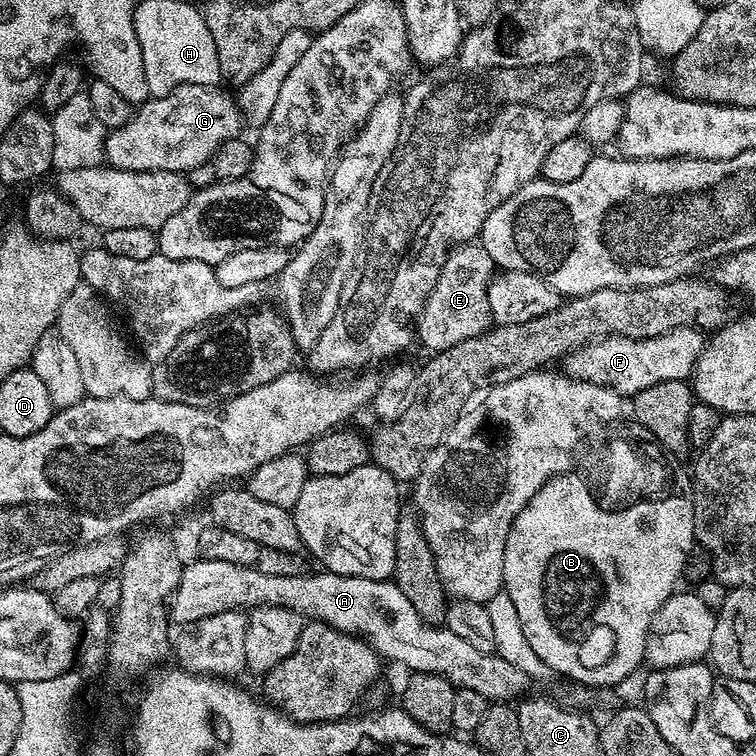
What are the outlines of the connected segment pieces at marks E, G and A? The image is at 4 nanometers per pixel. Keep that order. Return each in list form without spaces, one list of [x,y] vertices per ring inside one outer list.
[[[479,242],[457,244],[449,251],[444,265],[440,268],[438,280],[430,290],[420,319],[416,322],[415,335],[435,354],[450,346],[458,346],[458,342],[466,342],[466,338],[481,336],[493,327],[492,311],[488,301],[488,284],[497,271],[495,262],[486,254],[484,245]]]
[[[183,84],[170,94],[154,96],[144,101],[133,111],[130,122],[111,129],[104,138],[104,160],[107,167],[130,172],[153,172],[170,170],[191,174],[194,169],[209,163],[217,150],[227,140],[235,140],[241,135],[242,117],[237,101],[232,100],[220,86],[198,86]]]
[[[196,558],[193,564],[184,564],[184,573],[176,592],[167,603],[168,618],[173,625],[183,626],[222,612],[278,606],[294,610],[309,621],[321,620],[323,624],[349,632],[351,636],[359,636],[385,661],[393,660],[408,668],[409,673],[445,676],[453,688],[478,690],[478,694],[489,702],[515,701],[530,683],[528,673],[506,658],[491,652],[480,652],[475,646],[458,638],[458,634],[448,627],[425,622],[414,610],[410,598],[398,590],[395,579],[354,578],[323,570],[315,571],[282,578],[278,574],[262,574],[254,566],[247,568],[234,566],[234,562]]]

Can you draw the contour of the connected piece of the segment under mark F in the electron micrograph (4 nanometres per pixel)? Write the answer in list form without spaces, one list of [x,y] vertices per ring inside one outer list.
[[[695,326],[675,328],[661,336],[641,340],[629,336],[606,336],[568,353],[562,361],[562,371],[576,380],[594,382],[614,389],[621,397],[631,398],[646,390],[646,386],[654,386],[658,382],[688,380],[696,369],[705,343],[705,333]]]

